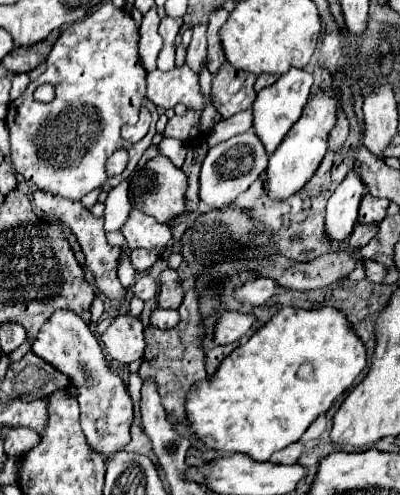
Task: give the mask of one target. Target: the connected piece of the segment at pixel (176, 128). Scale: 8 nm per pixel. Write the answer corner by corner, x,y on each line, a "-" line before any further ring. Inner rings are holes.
187,109
185,115
181,115
181,117
175,115
173,119
169,119
163,137
173,137
173,139
179,139
183,143
199,141
199,139
195,139
195,137
201,137
199,119
201,119
201,111

